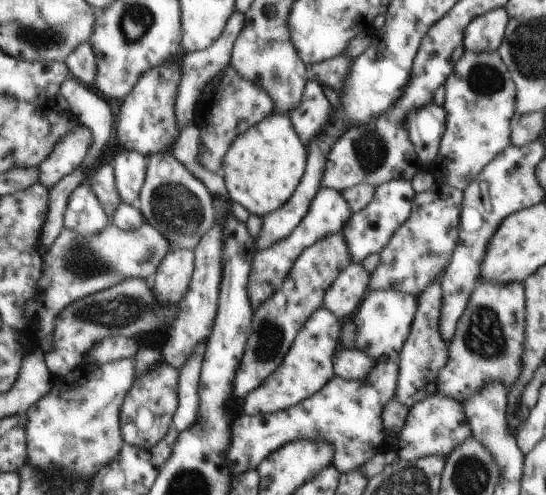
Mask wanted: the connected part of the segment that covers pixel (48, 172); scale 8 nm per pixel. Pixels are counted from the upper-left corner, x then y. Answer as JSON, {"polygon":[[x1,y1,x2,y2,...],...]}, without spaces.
{"polygon":[[84,125,74,128,38,168,40,169,38,183,46,185,46,188,52,188,65,176,72,175,83,164,90,146,92,131]]}

